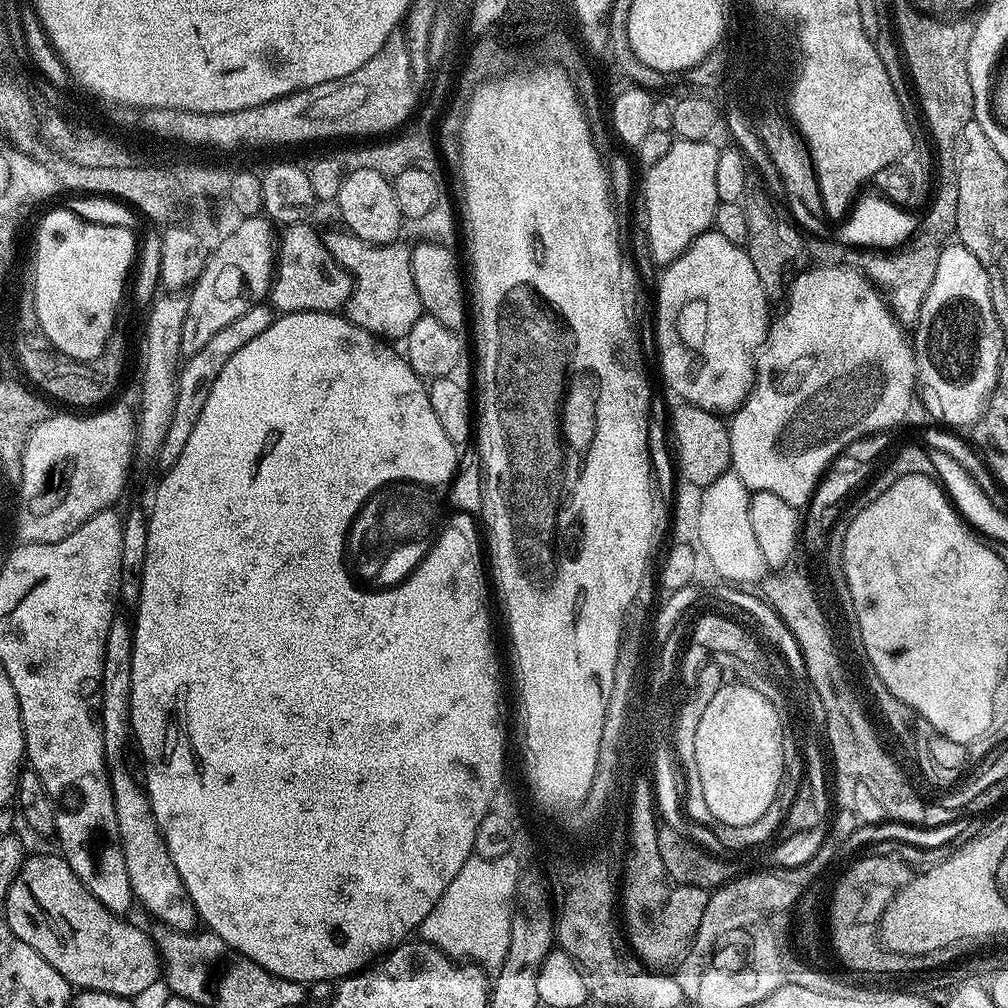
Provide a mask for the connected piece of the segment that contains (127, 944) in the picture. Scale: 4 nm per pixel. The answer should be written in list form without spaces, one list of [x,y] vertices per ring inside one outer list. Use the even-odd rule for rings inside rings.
[[[29,855],[14,878],[2,902],[3,920],[26,942],[34,946],[73,989],[110,992],[114,996],[137,998],[162,976],[156,942],[147,931],[115,916],[70,870],[63,855]]]

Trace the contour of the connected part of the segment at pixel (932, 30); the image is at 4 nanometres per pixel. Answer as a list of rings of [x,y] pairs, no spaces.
[[[901,2],[896,8],[896,28],[898,47],[905,51],[904,63],[912,67],[912,71],[916,73],[917,84],[920,84],[924,110],[922,120],[928,123],[928,132],[932,135],[931,143],[935,145],[937,153],[947,153],[949,145],[958,138],[958,134],[962,134],[966,122],[973,120],[976,115],[974,90],[970,90],[968,69],[968,47],[972,28],[964,24],[950,24],[943,19],[939,24],[933,24],[931,20],[913,15],[907,2]]]

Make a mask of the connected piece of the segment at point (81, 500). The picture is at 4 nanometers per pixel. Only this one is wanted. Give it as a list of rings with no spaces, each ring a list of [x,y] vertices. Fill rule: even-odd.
[[[124,404],[107,408],[84,414],[80,418],[50,418],[50,422],[32,436],[32,441],[26,442],[25,512],[18,526],[21,541],[41,544],[44,540],[66,538],[74,534],[78,526],[94,518],[94,514],[104,508],[112,508],[115,500],[123,494],[124,483],[128,480],[128,463],[132,464],[134,460],[134,412]]]

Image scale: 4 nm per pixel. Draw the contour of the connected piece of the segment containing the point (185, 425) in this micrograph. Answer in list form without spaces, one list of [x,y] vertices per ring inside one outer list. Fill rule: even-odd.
[[[267,303],[254,304],[244,314],[222,327],[218,334],[214,334],[202,350],[198,350],[197,353],[183,361],[182,367],[179,369],[179,392],[177,400],[174,402],[173,417],[170,419],[170,426],[167,427],[162,444],[154,453],[154,464],[157,464],[160,470],[172,468],[174,462],[178,462],[178,458],[182,455],[182,450],[186,447],[186,442],[190,439],[190,434],[202,414],[202,405],[208,397],[208,389],[212,387],[218,374],[222,374],[222,366],[226,366],[226,362],[230,362],[230,358],[234,354],[238,354],[238,350],[242,350],[242,346],[246,346],[246,342],[258,338],[258,334],[262,334],[262,330],[269,328],[273,319],[273,309]]]

